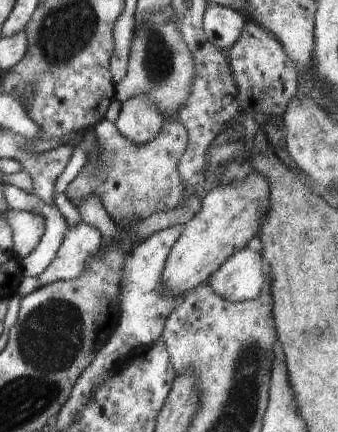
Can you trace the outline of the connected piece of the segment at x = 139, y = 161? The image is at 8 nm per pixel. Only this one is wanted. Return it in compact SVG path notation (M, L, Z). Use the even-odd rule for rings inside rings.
M106 118L96 124L95 134L100 142L99 158L86 160L79 174L68 184L64 193L69 200L85 198L101 187L101 202L111 220L119 226L125 222L137 222L141 218L145 220L156 212L182 204L183 182L177 166L187 148L188 134L181 122L176 118L167 118L155 139L141 146L127 140L117 130L114 121ZM97 172L102 173L100 177Z

